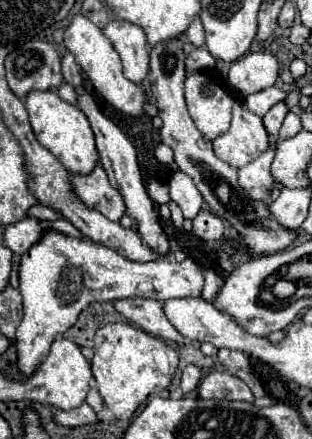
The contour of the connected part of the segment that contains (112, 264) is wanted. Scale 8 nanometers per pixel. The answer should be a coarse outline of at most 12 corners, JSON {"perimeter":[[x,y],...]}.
{"perimeter":[[48,230],[20,260],[18,370],[92,302],[200,296],[200,266]]}

